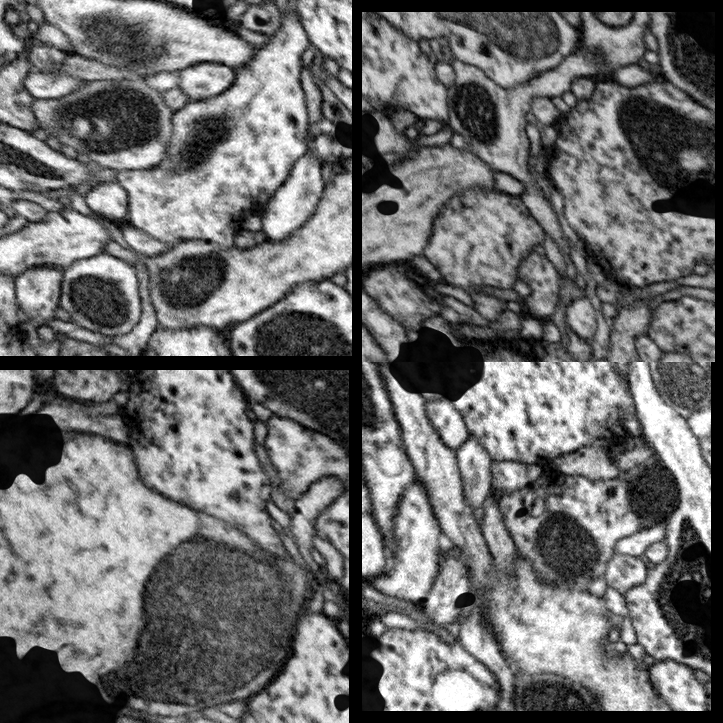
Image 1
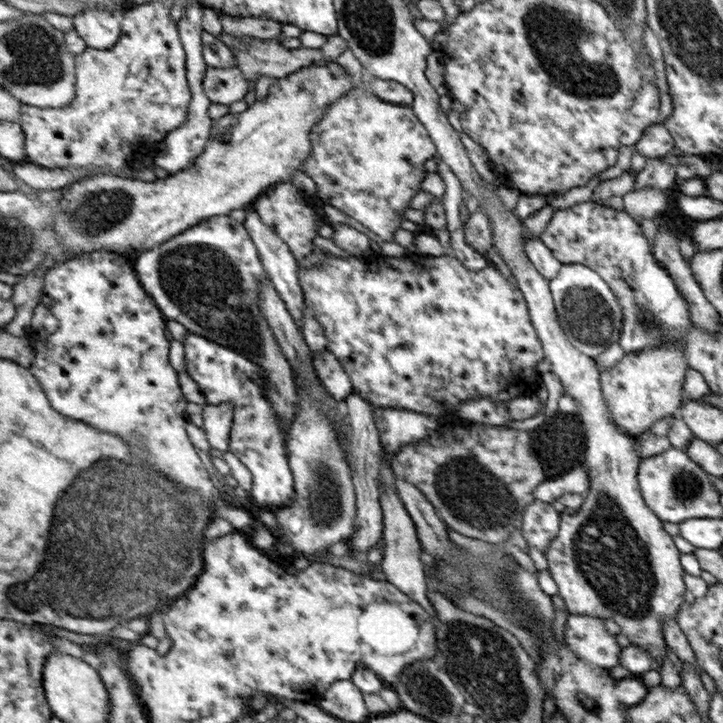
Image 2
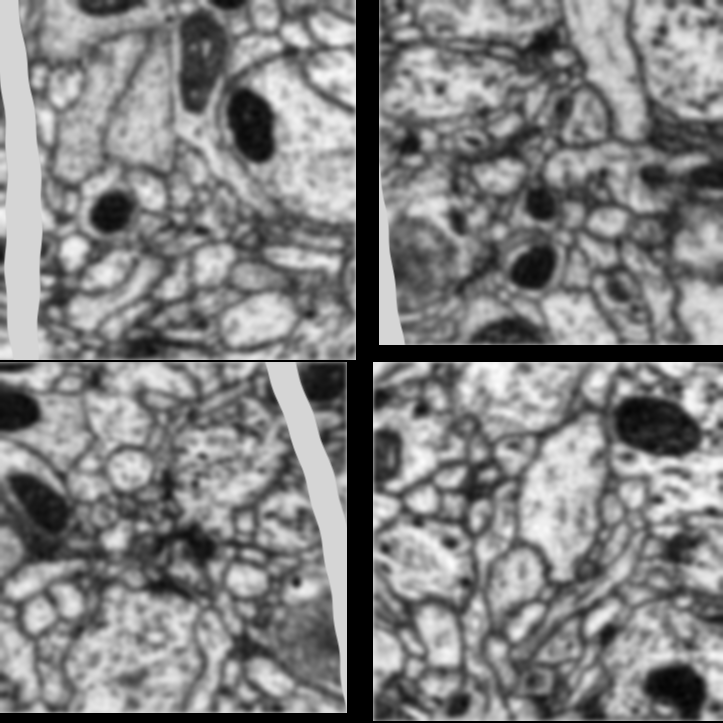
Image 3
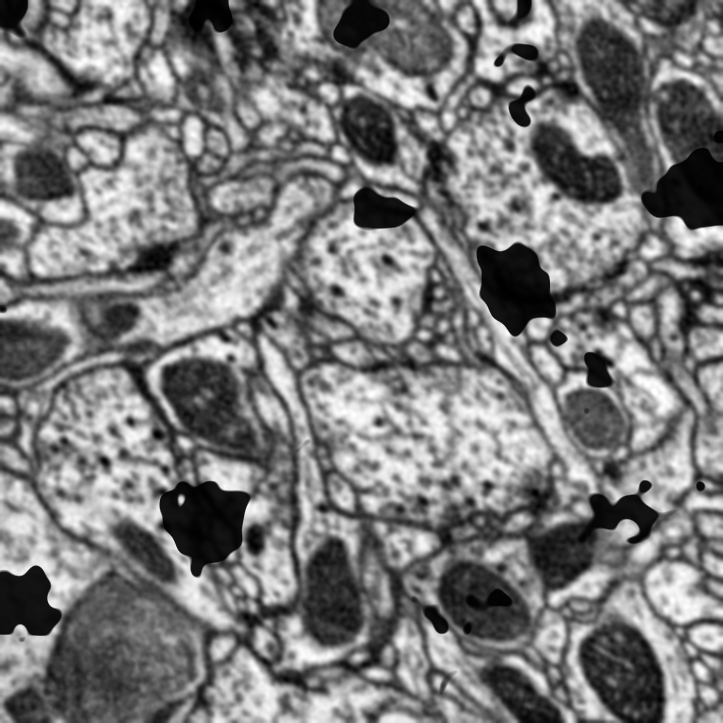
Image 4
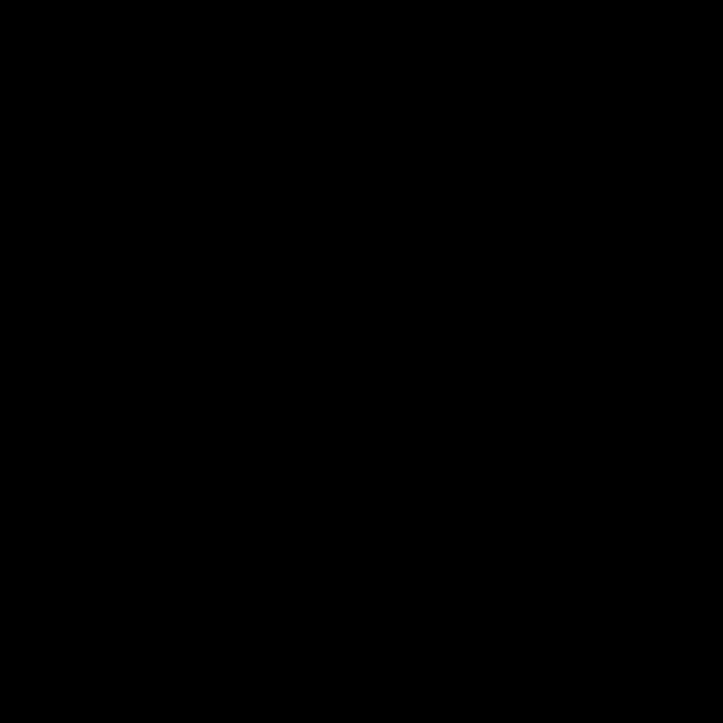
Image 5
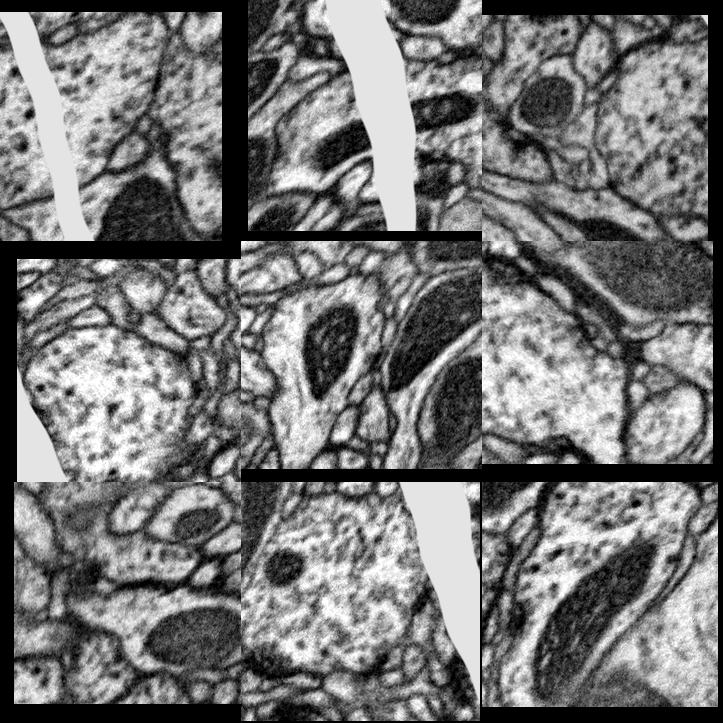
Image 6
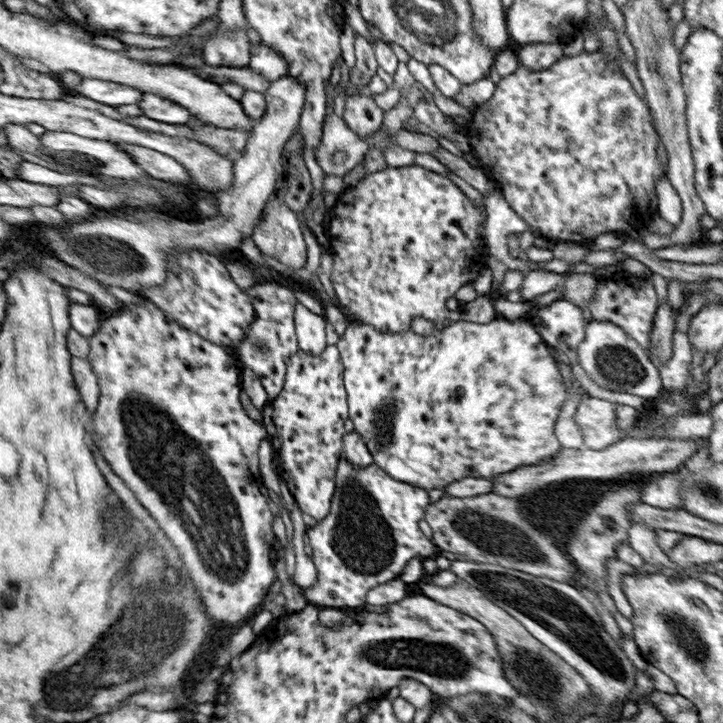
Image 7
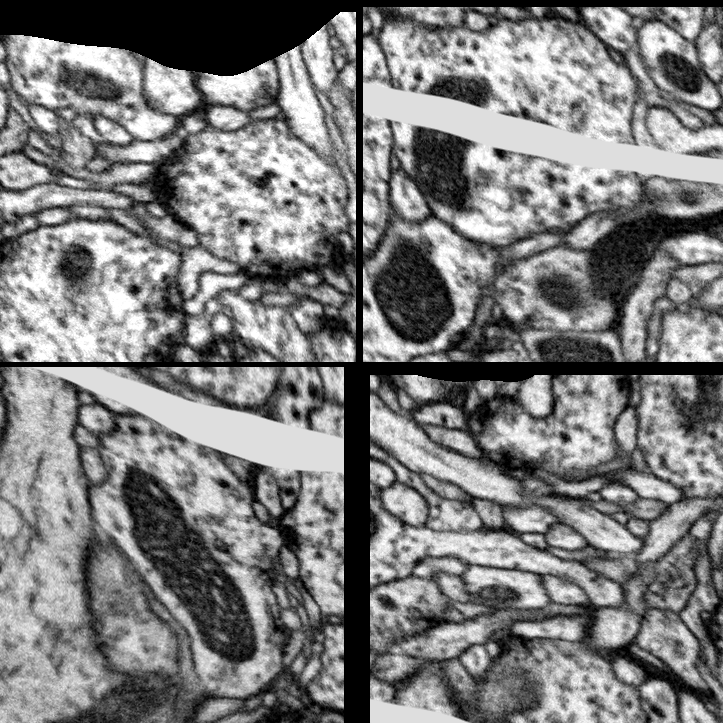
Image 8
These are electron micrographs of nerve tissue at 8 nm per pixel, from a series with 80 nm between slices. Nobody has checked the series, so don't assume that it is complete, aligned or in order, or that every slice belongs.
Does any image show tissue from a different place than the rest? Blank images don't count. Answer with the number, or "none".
3

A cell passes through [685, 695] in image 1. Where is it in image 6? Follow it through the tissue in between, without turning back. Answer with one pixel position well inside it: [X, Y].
[374, 419]

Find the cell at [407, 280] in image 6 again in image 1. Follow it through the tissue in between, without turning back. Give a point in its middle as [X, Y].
[622, 573]

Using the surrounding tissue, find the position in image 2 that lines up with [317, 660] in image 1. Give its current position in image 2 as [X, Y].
[233, 577]

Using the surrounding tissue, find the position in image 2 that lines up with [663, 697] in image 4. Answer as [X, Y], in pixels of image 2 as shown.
[654, 593]

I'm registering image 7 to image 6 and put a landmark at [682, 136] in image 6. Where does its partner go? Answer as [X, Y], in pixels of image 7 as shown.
[466, 408]

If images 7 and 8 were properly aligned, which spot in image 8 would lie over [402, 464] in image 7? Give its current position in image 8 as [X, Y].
[470, 212]

